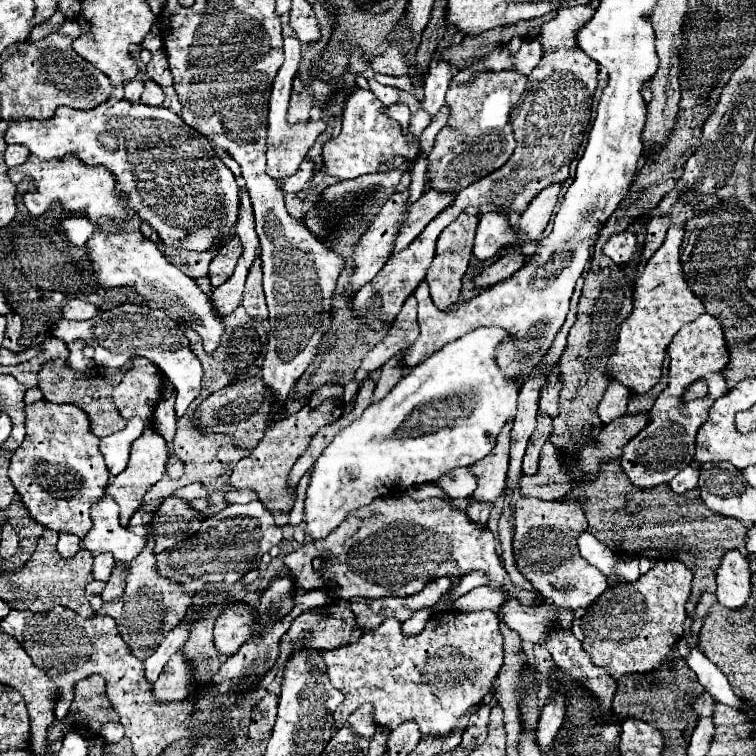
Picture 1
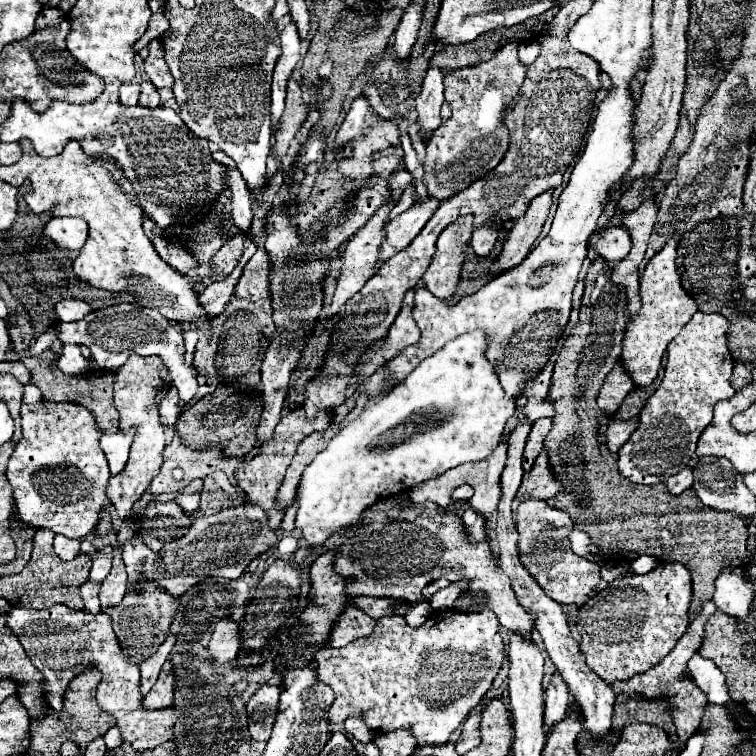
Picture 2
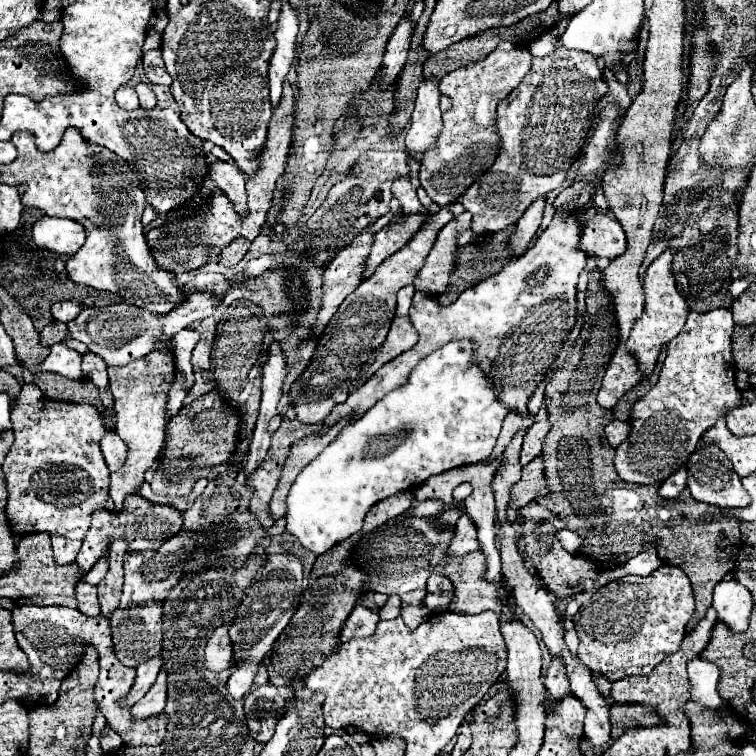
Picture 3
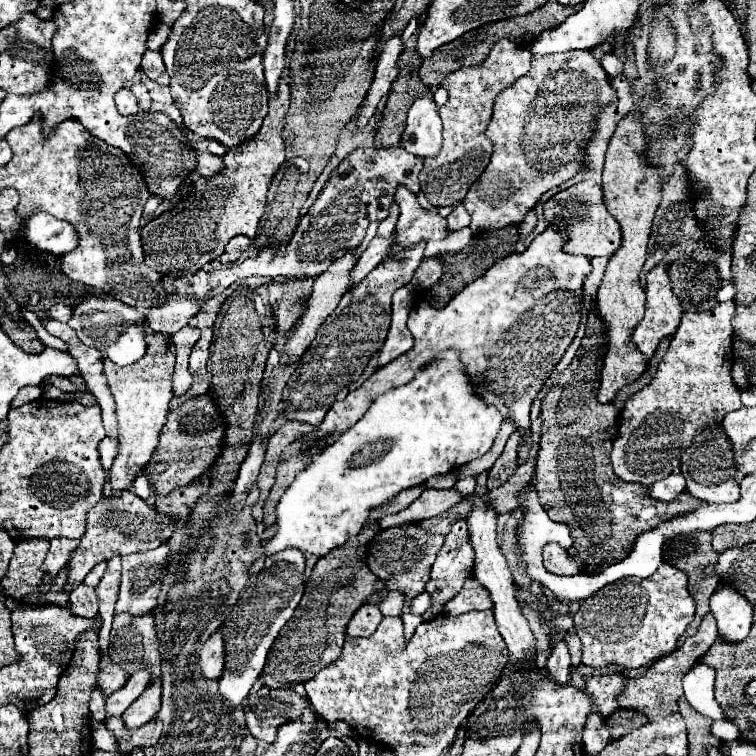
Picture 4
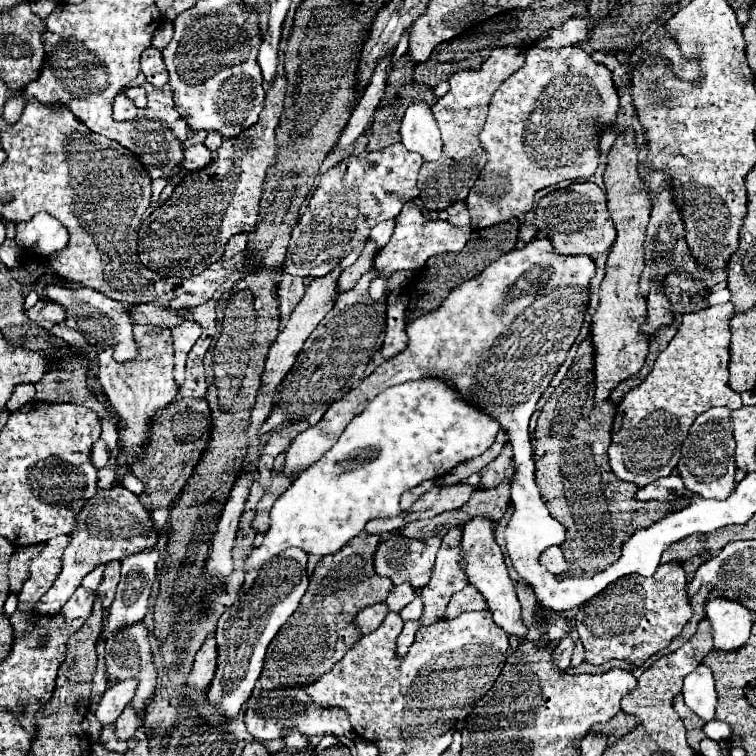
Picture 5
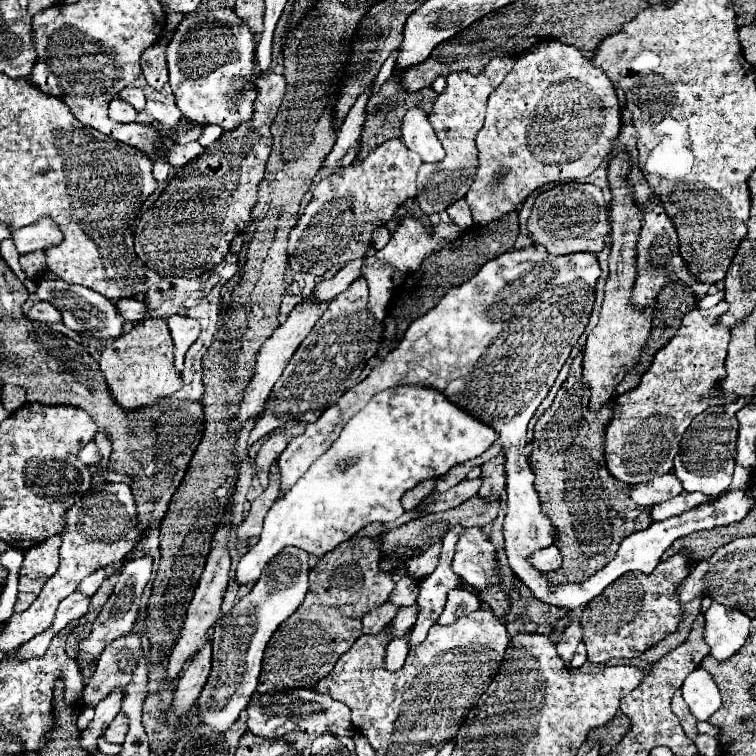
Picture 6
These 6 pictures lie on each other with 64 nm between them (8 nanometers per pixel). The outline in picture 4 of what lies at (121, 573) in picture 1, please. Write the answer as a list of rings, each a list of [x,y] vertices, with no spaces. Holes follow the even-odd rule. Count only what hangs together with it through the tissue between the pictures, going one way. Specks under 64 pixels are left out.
[[[112,558],[108,562],[108,568],[96,586],[98,594],[98,606],[100,606],[100,616],[102,616],[102,628],[98,632],[98,644],[100,644],[100,654],[106,652],[108,648],[108,634],[114,618],[114,604],[118,598],[118,588],[120,588],[120,558]]]

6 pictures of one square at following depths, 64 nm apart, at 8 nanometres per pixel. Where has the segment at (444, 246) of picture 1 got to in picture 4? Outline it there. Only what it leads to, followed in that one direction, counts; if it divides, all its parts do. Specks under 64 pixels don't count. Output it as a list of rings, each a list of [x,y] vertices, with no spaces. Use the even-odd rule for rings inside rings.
[[[458,204],[458,206],[454,206],[452,214],[446,220],[448,220],[448,228],[450,230],[460,230],[460,228],[470,224],[470,214],[466,212],[466,208],[462,204]],[[432,256],[432,258],[426,258],[420,266],[418,266],[418,270],[416,270],[416,274],[414,274],[414,284],[418,286],[418,288],[430,288],[430,286],[434,286],[438,280],[440,280],[440,276],[442,276],[442,264],[440,264],[440,258],[436,258],[436,256]]]

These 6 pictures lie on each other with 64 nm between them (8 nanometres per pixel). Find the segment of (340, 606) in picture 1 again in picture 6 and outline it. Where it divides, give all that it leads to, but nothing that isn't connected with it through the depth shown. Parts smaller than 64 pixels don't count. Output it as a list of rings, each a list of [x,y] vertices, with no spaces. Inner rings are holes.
[[[386,602],[378,608],[374,608],[372,612],[368,612],[364,618],[362,618],[362,624],[364,624],[364,634],[376,634],[376,632],[382,632],[392,620],[394,616],[398,614],[398,606],[392,604],[392,602]]]

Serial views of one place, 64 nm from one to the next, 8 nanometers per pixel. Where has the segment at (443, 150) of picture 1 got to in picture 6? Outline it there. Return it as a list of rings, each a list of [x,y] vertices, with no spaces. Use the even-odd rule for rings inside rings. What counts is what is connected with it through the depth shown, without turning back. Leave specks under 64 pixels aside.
[[[496,56],[488,62],[482,74],[468,74],[468,72],[452,72],[446,80],[448,86],[444,92],[438,96],[432,112],[428,114],[430,124],[436,130],[436,136],[444,140],[444,150],[446,156],[442,162],[436,164],[422,164],[418,170],[418,194],[416,194],[416,204],[424,214],[434,214],[446,210],[450,204],[456,200],[464,198],[468,192],[472,178],[476,174],[478,166],[478,150],[476,150],[476,132],[484,124],[484,114],[486,114],[486,100],[492,94],[492,90],[504,80],[504,76],[512,70],[514,58],[510,56]]]

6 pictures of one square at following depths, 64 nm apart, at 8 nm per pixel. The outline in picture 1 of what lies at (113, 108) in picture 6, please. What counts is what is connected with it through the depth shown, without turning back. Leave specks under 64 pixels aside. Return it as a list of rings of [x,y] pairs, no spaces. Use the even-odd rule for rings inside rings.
[[[134,80],[134,82],[130,82],[128,86],[124,86],[124,100],[128,100],[128,102],[136,104],[136,102],[140,102],[142,92],[144,92],[144,84]]]

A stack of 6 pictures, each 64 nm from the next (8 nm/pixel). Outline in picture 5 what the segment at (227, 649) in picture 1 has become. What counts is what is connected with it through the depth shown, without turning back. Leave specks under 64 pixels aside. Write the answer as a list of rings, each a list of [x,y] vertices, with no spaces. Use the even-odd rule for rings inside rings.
[[[208,638],[202,644],[202,648],[198,650],[196,658],[194,658],[192,670],[188,674],[186,688],[188,690],[208,688],[208,684],[210,684],[210,680],[214,676],[214,670],[216,670],[216,640],[214,638]]]

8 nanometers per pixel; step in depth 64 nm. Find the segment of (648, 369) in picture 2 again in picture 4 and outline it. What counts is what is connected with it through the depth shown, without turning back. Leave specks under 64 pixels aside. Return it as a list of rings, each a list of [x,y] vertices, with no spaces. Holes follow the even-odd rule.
[[[666,262],[652,268],[646,274],[646,280],[646,314],[636,326],[632,340],[646,354],[646,360],[650,360],[658,342],[676,332],[682,318],[682,308],[680,300],[670,290]]]

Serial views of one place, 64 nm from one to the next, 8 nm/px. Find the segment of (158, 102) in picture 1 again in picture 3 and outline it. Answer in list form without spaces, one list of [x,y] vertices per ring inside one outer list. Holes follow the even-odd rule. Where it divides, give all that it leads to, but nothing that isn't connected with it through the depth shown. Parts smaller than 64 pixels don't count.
[[[140,82],[140,84],[136,86],[136,94],[138,94],[138,98],[140,98],[140,108],[144,108],[144,110],[154,108],[156,96],[154,96],[154,92],[150,90],[148,84],[142,84],[142,82]]]

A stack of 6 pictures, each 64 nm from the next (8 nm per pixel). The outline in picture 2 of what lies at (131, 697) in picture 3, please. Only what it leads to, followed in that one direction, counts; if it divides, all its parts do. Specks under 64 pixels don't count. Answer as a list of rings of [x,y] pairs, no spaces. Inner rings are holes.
[[[168,636],[168,638],[162,642],[162,646],[158,648],[158,652],[140,664],[140,694],[142,694],[142,696],[144,696],[144,694],[154,686],[154,682],[158,680],[160,668],[162,668],[162,664],[164,664],[164,660],[168,658],[168,654],[170,654],[170,650],[172,650],[174,644],[176,644],[176,638],[174,638],[174,636]]]

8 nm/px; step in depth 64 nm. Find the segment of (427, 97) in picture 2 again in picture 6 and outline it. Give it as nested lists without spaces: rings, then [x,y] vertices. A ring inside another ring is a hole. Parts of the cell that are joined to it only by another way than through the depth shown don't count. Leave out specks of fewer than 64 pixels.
[[[412,108],[402,118],[402,140],[412,152],[420,154],[422,162],[436,164],[444,158],[444,148],[430,126],[426,112],[420,108]]]

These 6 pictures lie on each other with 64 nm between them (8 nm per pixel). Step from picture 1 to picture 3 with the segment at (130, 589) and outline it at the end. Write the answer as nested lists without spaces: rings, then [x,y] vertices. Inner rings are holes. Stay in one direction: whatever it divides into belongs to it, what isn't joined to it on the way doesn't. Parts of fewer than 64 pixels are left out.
[[[152,600],[142,606],[118,608],[110,618],[112,626],[112,644],[116,658],[130,668],[136,668],[144,660],[152,660],[160,656],[162,650],[162,600]]]

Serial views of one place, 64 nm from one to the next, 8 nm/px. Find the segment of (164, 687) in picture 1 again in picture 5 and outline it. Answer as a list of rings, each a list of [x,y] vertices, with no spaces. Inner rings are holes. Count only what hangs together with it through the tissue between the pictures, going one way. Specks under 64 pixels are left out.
[[[126,706],[124,712],[118,716],[118,720],[114,722],[114,734],[118,736],[118,740],[128,740],[140,724],[144,724],[144,722],[140,722],[136,718],[134,710],[130,706]]]

